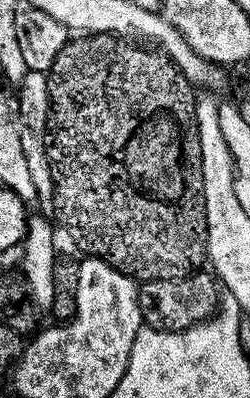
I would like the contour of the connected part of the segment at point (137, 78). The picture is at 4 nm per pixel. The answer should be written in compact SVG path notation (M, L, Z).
M111 33L73 36L64 44L62 51L58 51L52 68L47 74L50 107L46 144L52 176L51 204L56 205L56 213L60 216L65 231L76 240L77 247L85 249L83 252L89 257L97 257L110 263L110 267L122 271L122 275L131 277L137 283L154 279L182 279L190 276L191 273L203 270L208 261L208 228L202 185L202 147L196 122L198 93L193 82L188 80L188 76L174 64L167 53L145 47L140 43L133 43L131 40Z

